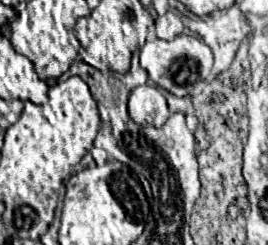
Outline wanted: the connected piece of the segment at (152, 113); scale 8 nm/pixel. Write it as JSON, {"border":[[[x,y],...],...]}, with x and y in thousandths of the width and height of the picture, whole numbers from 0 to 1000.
{"border":[[[537,343],[493,367],[478,408],[478,465],[500,498],[530,514],[597,522],[627,490],[634,449],[604,367],[582,351]]]}

